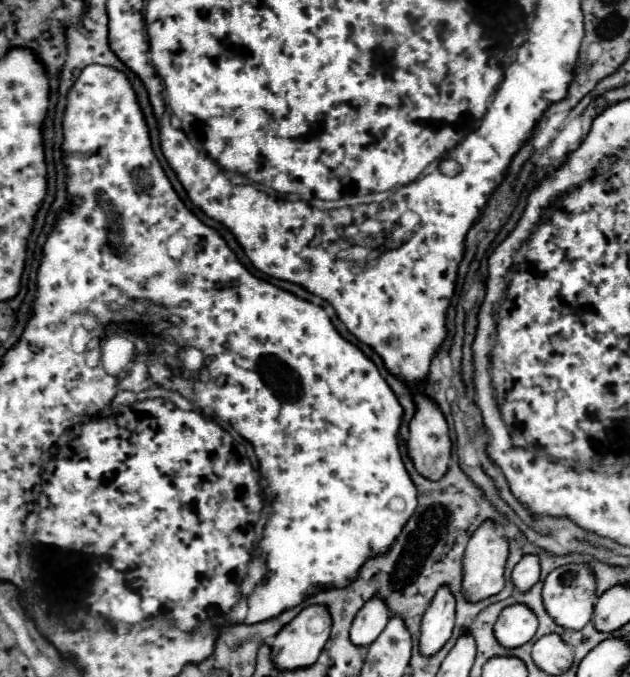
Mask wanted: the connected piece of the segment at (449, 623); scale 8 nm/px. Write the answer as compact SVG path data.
M439 588L435 600L431 602L421 620L419 654L427 658L437 654L451 638L453 624L455 624L455 598L451 596L451 592L447 592L447 588Z

